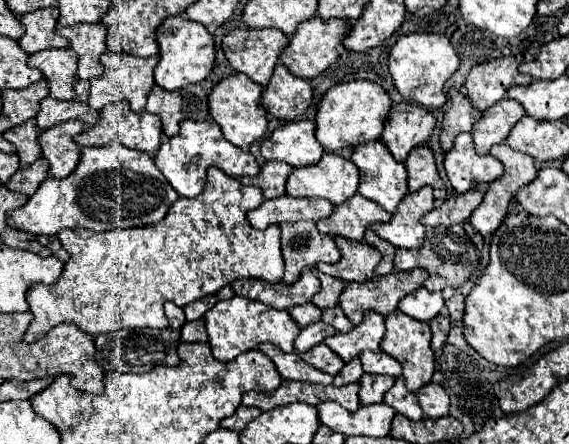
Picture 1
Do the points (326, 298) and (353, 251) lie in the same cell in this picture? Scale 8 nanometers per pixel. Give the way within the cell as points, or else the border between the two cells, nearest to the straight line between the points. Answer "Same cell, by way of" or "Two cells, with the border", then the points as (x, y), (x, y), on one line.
Two cells, with the border (314, 269), (318, 269), (320, 272), (323, 272), (328, 276), (339, 278), (340, 280), (343, 280), (343, 283), (346, 283)

